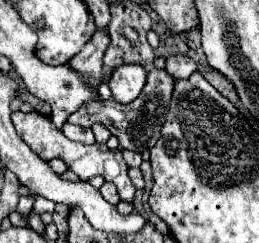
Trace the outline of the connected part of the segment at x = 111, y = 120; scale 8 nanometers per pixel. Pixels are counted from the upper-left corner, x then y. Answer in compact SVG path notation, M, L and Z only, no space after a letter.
M153 68L147 76L147 84L143 88L143 92L139 94L137 100L129 102L129 104L121 104L111 100L95 100L89 102L85 106L81 106L77 112L73 112L67 122L69 124L77 124L83 128L91 128L91 124L101 122L103 126L109 128L109 132L113 136L119 138L121 148L125 150L133 150L133 152L143 152L147 148L151 148L157 140L159 140L159 132L163 128L163 120L167 116L165 106L171 102L173 96L173 86L175 86L175 78L167 74L167 70L163 68Z

